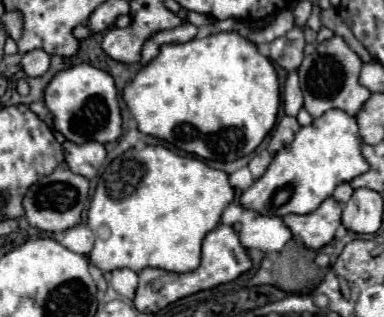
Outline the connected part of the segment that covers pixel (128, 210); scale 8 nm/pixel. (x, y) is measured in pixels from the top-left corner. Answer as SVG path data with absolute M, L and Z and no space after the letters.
M164 146L126 150L102 172L90 200L86 224L94 234L94 248L90 250L88 260L102 272L112 272L118 268L128 268L134 272L144 268L162 268L168 272L196 270L200 264L200 246L204 236L220 224L220 216L232 200L234 188L228 184L228 174L210 168L196 156Z

